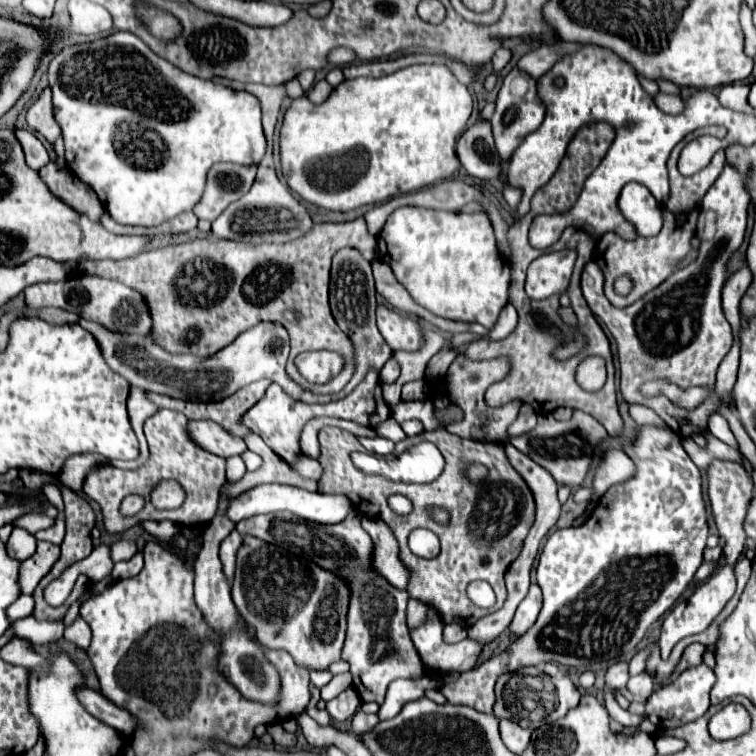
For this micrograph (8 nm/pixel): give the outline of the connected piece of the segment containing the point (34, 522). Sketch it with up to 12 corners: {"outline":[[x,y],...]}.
{"outline":[[46,515],[20,517],[14,527],[36,533],[52,525]]}

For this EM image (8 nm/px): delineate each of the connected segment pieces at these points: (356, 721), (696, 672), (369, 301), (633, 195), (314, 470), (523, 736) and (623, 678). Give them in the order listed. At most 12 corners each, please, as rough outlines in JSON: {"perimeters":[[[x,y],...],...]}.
{"perimeters":[[[364,711],[352,717],[352,733],[374,729],[378,715],[368,715]],[[682,671],[654,691],[646,719],[658,729],[692,723],[710,707],[716,675]],[[358,249],[334,253],[334,319],[356,361],[344,397],[390,359],[376,327],[370,261]],[[628,183],[622,215],[642,237],[662,229],[662,207],[644,185]],[[306,455],[290,465],[296,473],[308,479],[320,479],[322,467]],[[500,719],[504,745],[518,755],[530,741],[530,731],[510,719]],[[614,663],[606,671],[606,685],[624,689],[628,663]]]}

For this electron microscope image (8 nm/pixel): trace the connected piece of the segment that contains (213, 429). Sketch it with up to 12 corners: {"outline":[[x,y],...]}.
{"outline":[[188,421],[190,439],[218,457],[246,451],[212,421]]}

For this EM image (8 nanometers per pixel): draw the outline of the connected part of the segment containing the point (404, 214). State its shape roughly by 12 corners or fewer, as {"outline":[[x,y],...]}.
{"outline":[[484,213],[390,215],[376,259],[418,305],[494,327],[510,267]]}

